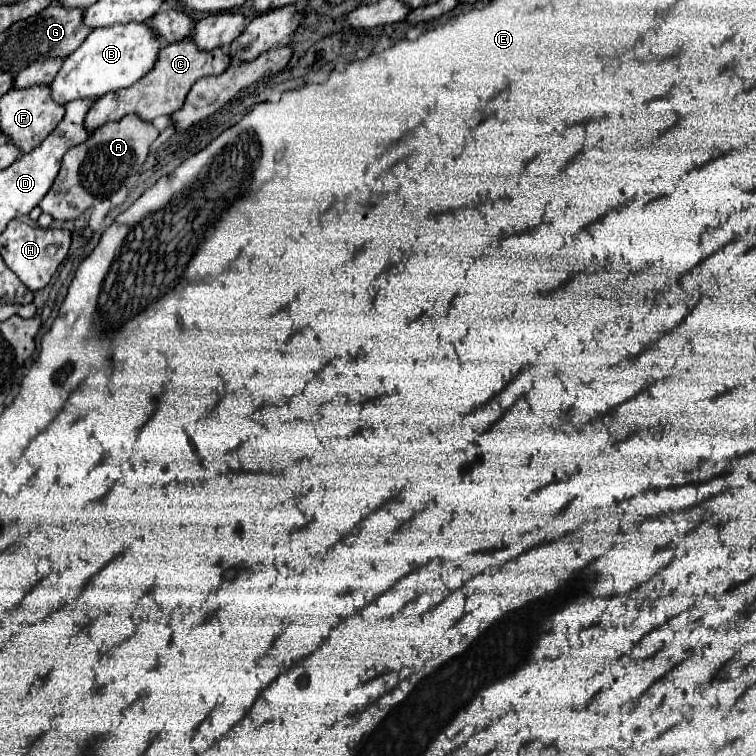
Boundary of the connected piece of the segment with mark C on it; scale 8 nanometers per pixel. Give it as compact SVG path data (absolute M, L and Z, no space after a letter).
M182 40L168 44L160 50L160 58L154 66L154 72L146 74L142 80L132 84L130 88L122 88L118 92L110 92L96 100L96 104L90 108L86 116L86 128L96 130L104 126L106 122L114 122L124 118L126 114L138 114L142 120L154 120L162 114L174 114L178 108L182 108L186 94L194 86L194 82L202 76L218 76L230 66L230 54L224 48L214 48L210 52L200 52L194 48L192 40Z

